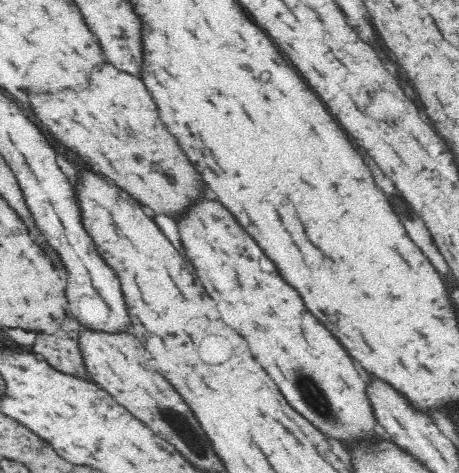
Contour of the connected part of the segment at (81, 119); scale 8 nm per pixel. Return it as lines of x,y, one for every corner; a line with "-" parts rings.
103,63
99,69
91,75
92,81
87,83
87,87
79,89
79,91
63,89
57,95
53,95
53,93
29,94
28,92
31,107
37,115
37,119
61,143
75,149
81,157
89,157
95,165
99,165
99,171
105,177
113,179
121,189
131,193
137,201
141,201
143,205
149,205
157,213
175,217
187,205
191,205
191,201
195,201
197,197
203,195
203,191
199,189
199,187
205,187
203,179
191,167
191,161
187,161
187,157
179,149
177,141
171,137
171,133
159,121
157,107
155,107
149,91
145,89
143,81
129,73
115,69
111,63

